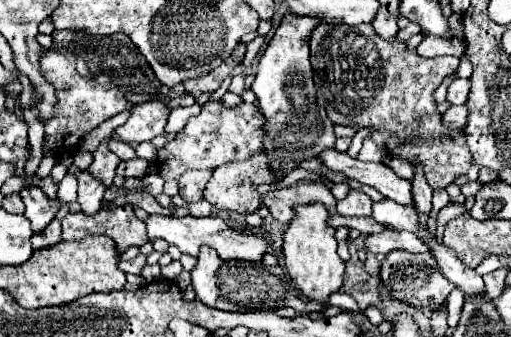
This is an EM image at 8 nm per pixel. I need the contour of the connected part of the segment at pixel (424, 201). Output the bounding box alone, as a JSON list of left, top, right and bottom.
[412,166,432,214]

